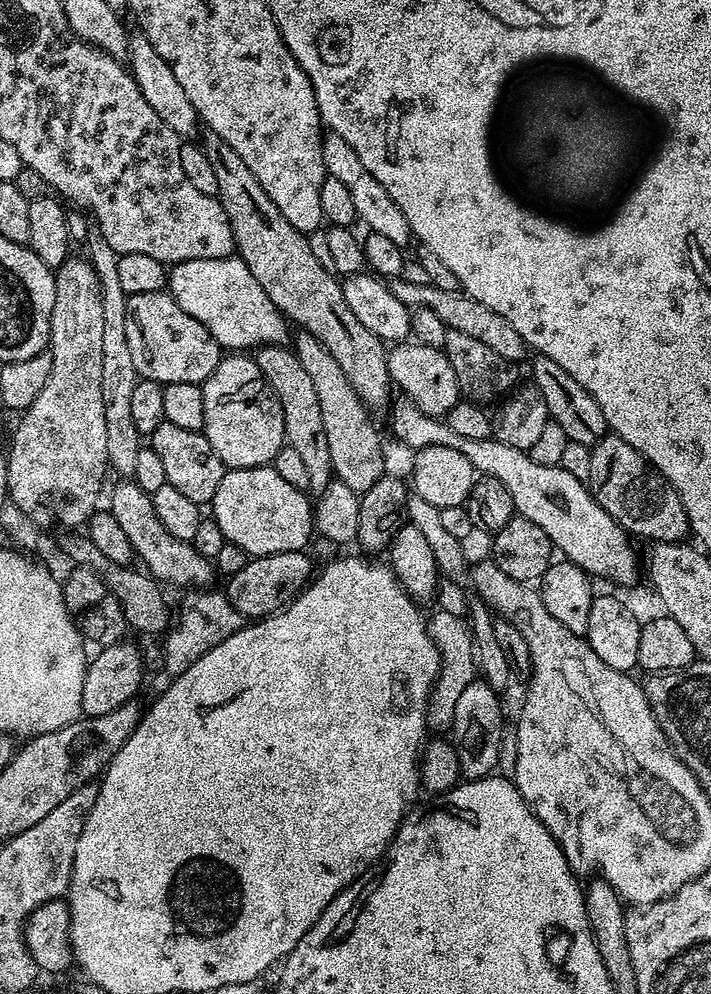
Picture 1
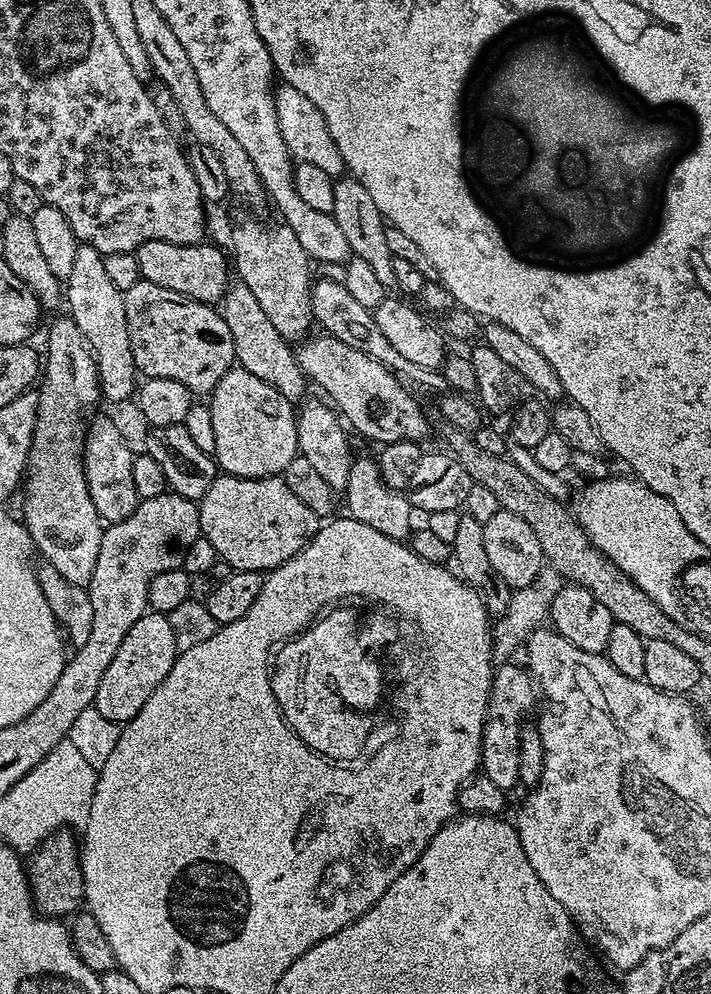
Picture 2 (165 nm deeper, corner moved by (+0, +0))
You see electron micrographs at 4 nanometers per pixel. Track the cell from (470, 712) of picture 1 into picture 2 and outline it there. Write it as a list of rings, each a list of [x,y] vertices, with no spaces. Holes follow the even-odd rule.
[[[504,662],[495,669],[492,675],[492,689],[488,699],[488,713],[482,734],[482,754],[480,768],[482,775],[490,778],[494,786],[511,793],[512,787],[520,784],[519,780],[519,734],[520,727],[526,721],[532,703],[538,700],[538,688],[527,667],[516,665],[516,662]]]

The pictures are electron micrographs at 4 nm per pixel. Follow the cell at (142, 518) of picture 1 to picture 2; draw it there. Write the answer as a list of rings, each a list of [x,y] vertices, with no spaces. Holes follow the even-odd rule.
[[[95,416],[91,417],[84,434],[84,477],[86,478],[86,486],[90,490],[90,502],[94,502],[101,521],[114,525],[120,520],[125,520],[135,510],[138,503],[138,497],[134,490],[134,474],[132,473],[134,470],[134,462],[132,461],[134,449],[128,445],[123,430],[110,417]]]

